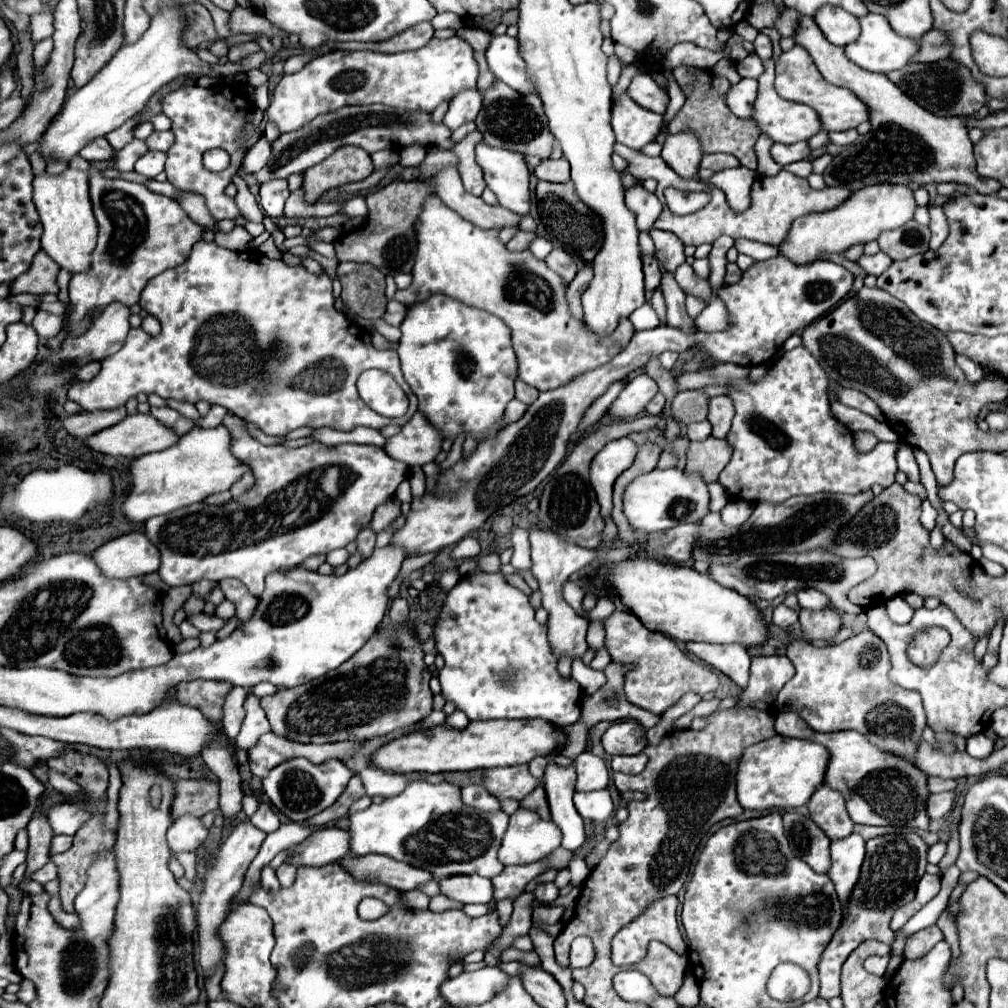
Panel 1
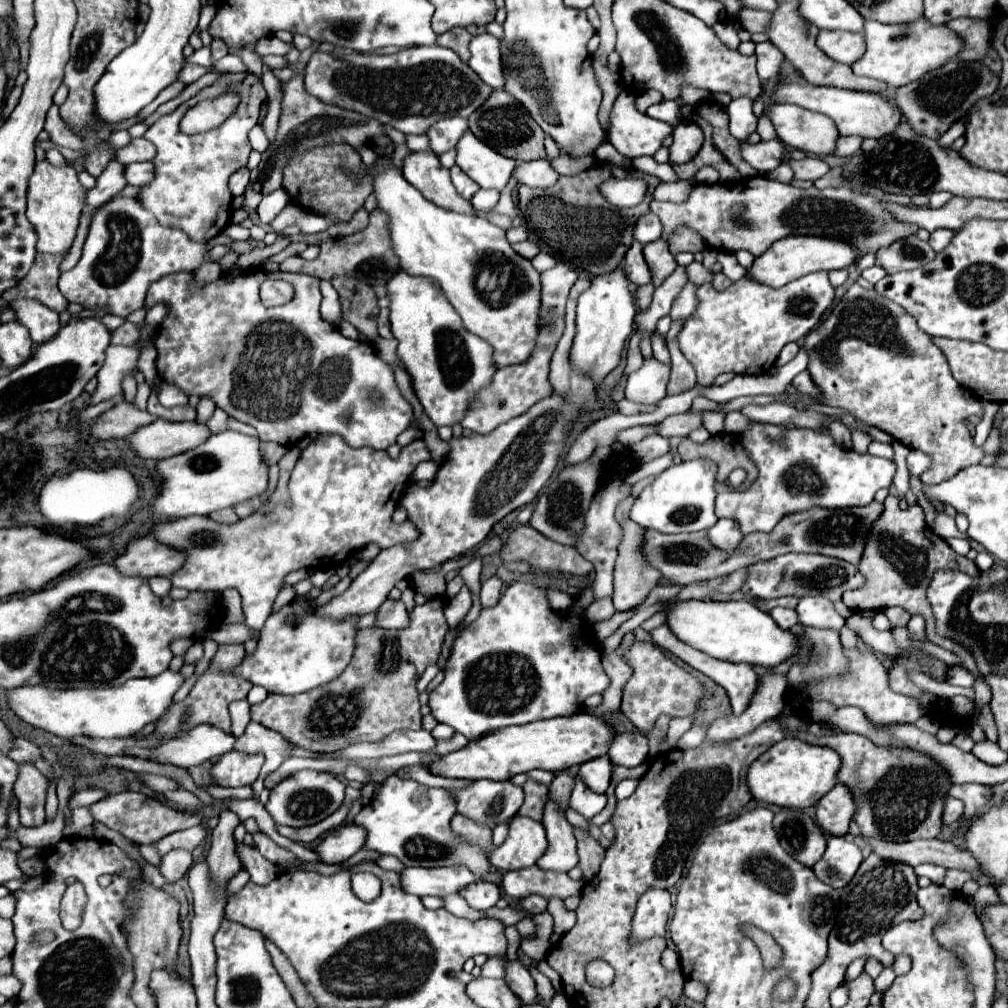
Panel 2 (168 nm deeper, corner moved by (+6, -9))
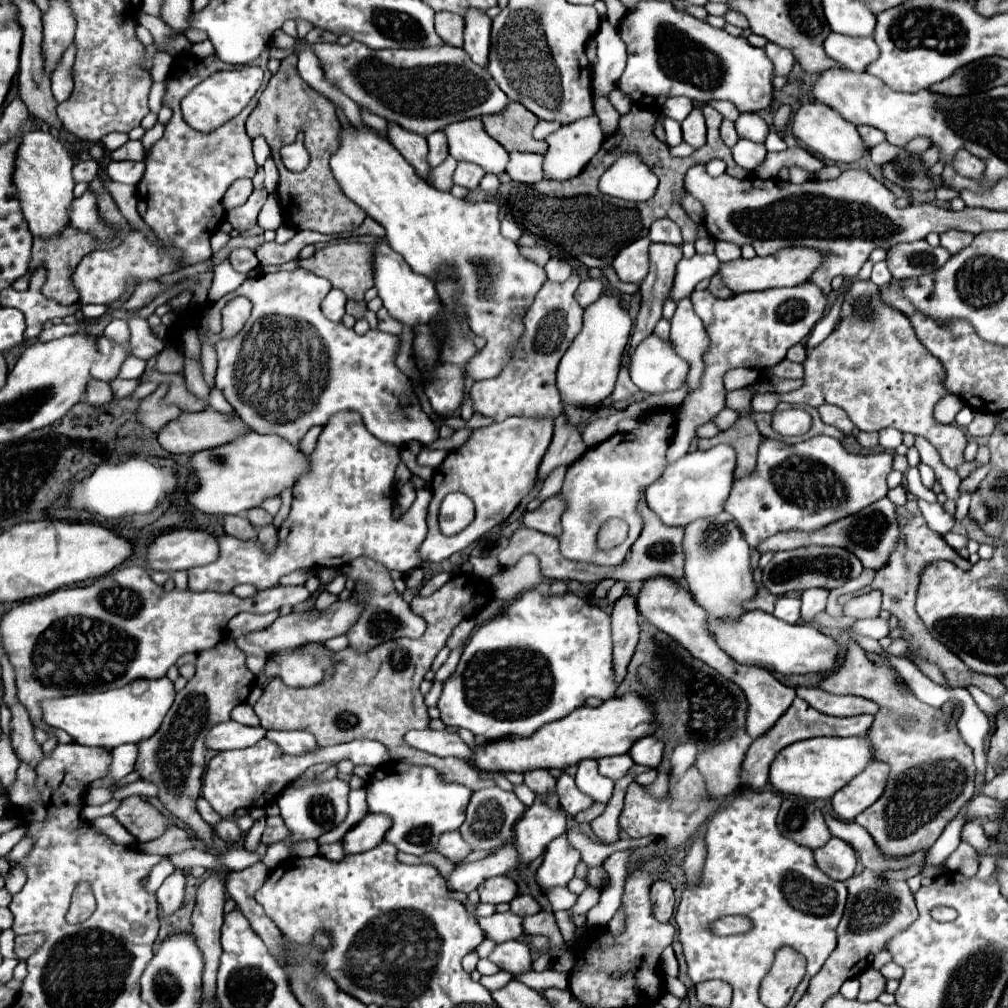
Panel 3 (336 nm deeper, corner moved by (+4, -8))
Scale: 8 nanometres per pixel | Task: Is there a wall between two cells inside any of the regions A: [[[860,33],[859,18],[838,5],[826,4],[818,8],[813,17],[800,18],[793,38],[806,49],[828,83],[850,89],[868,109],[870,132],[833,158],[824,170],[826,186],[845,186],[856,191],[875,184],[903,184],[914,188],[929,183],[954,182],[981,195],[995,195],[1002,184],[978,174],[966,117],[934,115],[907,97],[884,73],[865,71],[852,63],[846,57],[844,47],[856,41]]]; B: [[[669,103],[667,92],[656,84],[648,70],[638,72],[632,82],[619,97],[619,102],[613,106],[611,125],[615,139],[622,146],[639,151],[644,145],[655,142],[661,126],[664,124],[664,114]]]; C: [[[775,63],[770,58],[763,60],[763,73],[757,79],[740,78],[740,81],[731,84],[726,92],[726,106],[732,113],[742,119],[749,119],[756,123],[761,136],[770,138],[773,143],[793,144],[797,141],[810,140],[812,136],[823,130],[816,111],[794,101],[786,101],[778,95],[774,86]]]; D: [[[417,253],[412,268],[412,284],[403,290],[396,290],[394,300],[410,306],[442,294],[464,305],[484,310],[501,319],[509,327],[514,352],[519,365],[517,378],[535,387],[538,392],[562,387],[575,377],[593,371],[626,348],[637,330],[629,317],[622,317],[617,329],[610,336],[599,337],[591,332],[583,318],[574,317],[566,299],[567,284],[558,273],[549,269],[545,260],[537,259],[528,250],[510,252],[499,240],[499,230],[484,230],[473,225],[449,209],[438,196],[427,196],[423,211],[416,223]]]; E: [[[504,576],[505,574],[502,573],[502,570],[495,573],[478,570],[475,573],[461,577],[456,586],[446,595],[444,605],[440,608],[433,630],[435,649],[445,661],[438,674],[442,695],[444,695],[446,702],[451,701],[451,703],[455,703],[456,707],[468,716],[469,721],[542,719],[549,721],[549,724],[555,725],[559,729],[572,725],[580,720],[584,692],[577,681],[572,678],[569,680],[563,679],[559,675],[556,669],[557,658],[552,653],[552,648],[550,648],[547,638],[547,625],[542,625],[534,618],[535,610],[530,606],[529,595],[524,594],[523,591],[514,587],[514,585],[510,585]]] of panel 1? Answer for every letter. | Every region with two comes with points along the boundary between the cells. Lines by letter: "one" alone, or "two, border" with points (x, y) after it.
A: two, border (813, 17), (813, 21), (823, 35), (833, 44), (843, 48)
B: two, border (627, 92), (627, 95), (632, 100), (647, 110), (663, 115)
C: two, border (757, 79), (756, 97), (749, 118)
D: one
E: one

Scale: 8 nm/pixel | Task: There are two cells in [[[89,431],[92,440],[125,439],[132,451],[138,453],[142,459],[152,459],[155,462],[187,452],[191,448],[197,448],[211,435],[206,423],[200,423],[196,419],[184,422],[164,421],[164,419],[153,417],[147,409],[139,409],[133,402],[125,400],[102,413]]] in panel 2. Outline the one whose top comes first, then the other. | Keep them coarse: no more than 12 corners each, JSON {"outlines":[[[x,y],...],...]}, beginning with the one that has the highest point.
{"outlines":[[[124,400],[102,413],[92,440],[125,439],[156,420]],[[157,418],[125,438],[142,459],[159,461],[210,438],[206,423]]]}

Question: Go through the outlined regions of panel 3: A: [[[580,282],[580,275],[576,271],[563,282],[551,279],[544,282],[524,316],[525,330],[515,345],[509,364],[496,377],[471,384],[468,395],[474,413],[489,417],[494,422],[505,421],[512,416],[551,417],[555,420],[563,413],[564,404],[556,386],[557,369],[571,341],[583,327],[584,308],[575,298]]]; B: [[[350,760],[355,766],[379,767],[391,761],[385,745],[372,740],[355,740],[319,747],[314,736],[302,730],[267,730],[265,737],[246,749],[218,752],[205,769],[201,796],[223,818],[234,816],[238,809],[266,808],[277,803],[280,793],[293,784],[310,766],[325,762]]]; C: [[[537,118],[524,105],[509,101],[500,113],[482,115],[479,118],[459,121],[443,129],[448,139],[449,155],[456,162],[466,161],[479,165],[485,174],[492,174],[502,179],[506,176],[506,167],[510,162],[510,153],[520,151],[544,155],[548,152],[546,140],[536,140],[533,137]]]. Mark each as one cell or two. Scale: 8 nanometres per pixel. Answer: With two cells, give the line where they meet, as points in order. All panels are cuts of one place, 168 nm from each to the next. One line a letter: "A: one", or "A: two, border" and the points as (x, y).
A: one
B: two, border (265, 736), (285, 754), (298, 754), (316, 748), (318, 745)
C: two, border (479, 117), (482, 127), (508, 154)

